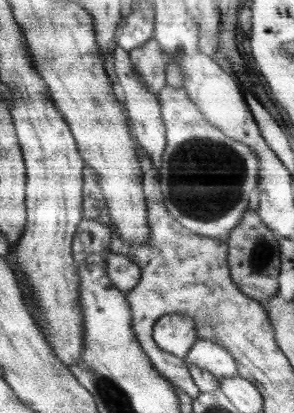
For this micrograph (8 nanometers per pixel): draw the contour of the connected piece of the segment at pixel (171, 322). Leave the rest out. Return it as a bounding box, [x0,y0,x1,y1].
[151,314,197,359]

